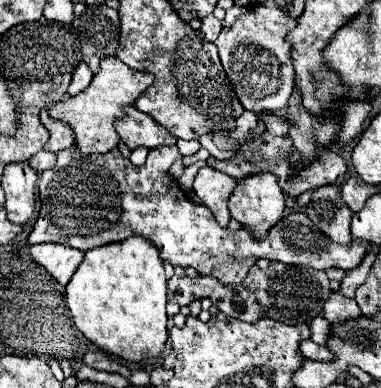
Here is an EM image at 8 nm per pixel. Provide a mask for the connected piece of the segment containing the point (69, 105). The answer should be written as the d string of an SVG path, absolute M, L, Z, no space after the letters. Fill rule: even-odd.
M111 56L101 62L101 70L93 76L93 82L83 92L53 104L49 108L49 114L51 118L63 120L73 128L75 142L83 154L105 154L119 144L119 136L115 134L113 126L115 120L119 120L119 116L125 116L125 106L135 104L139 94L145 92L149 84L153 84L153 80L155 76L151 76L149 72L131 70L117 56Z

